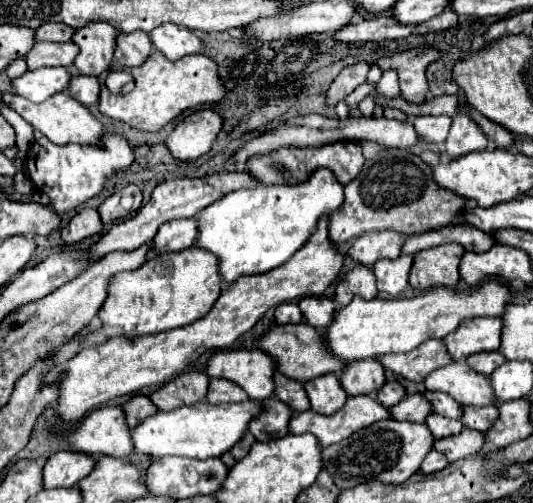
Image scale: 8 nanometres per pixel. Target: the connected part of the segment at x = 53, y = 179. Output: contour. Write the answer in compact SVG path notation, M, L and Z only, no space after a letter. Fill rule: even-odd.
M104 134L104 148L80 146L80 144L58 146L50 142L46 136L42 136L40 140L34 140L30 146L26 174L30 176L30 180L36 184L40 192L50 196L52 208L58 214L62 214L78 208L82 202L96 196L114 172L128 168L132 162L134 162L134 152L128 140L122 136Z

